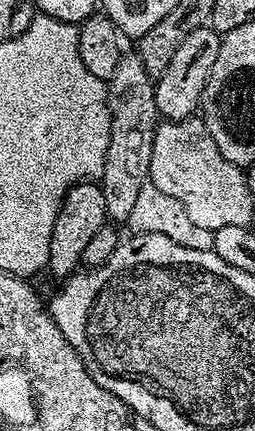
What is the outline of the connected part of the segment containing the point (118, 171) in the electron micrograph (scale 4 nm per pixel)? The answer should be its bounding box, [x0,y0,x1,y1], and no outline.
[99,53,159,225]

